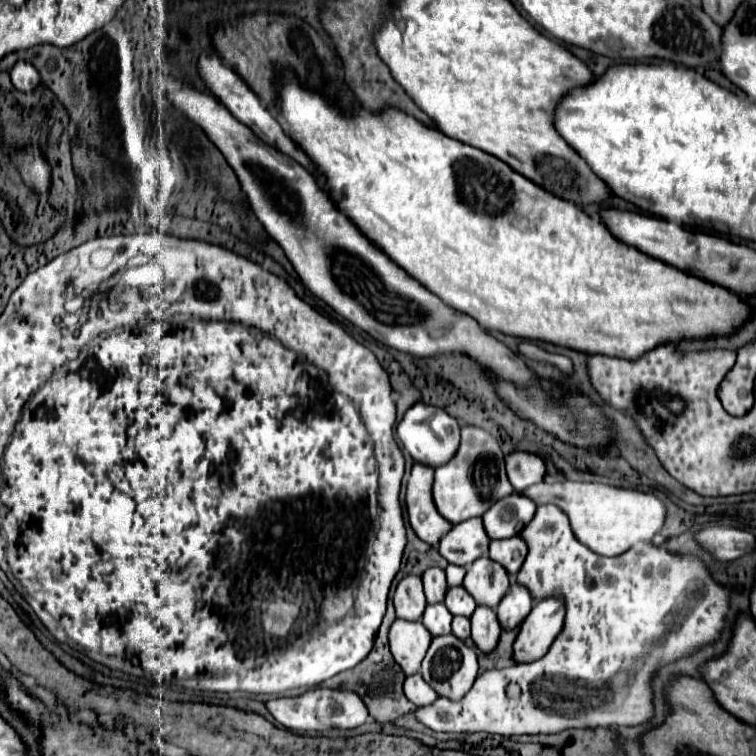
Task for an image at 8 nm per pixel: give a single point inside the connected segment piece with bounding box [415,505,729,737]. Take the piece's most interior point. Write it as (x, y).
(622, 617)

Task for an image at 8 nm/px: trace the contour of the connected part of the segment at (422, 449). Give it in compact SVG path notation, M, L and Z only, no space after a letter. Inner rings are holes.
M417 403L405 413L403 421L397 427L397 435L403 443L403 447L411 453L411 457L419 463L429 465L429 467L439 467L439 465L447 463L449 457L453 457L459 449L459 423L457 423L457 419L447 415L443 409L433 407L433 405L425 405L425 403Z

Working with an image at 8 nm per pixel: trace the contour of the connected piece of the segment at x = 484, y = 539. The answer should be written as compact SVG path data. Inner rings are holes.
M469 519L453 525L453 529L441 539L439 553L453 565L471 565L479 557L487 555L491 539L483 529L481 519Z

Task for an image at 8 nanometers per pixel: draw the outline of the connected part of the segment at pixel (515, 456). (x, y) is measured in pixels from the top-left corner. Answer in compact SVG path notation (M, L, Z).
M511 451L505 455L505 463L507 463L509 481L517 493L543 481L545 463L537 453Z

